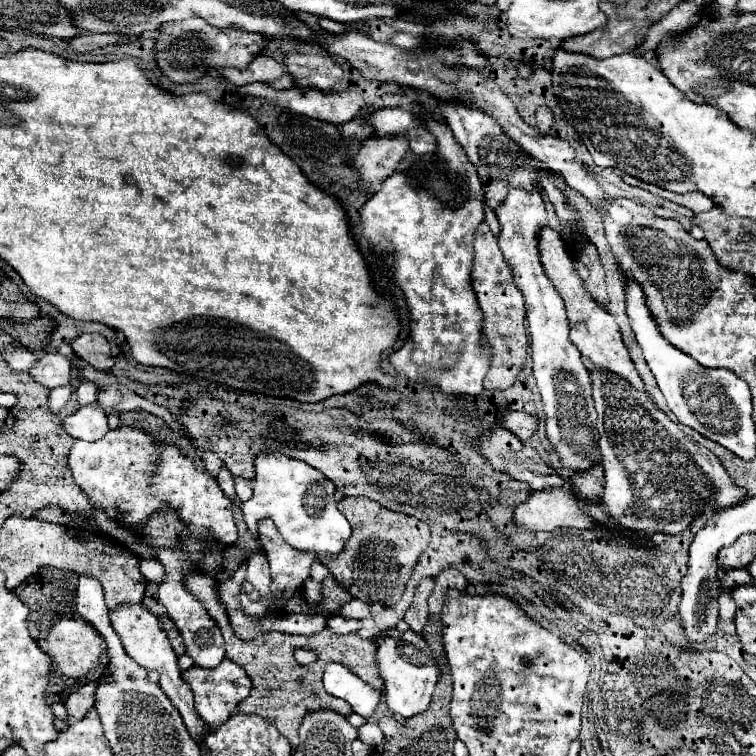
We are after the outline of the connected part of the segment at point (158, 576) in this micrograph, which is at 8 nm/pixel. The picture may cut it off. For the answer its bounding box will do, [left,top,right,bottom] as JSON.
[140,559,164,583]

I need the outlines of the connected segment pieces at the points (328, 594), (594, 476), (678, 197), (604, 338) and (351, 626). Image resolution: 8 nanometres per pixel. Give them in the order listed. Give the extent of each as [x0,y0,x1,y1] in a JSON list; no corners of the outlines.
[[324,575,352,609],[570,465,604,501],[642,183,714,213],[540,227,650,397],[328,617,362,635]]

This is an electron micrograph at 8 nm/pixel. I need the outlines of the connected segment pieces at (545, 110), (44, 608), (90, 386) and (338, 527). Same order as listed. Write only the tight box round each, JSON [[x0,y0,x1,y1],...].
[[535,106,554,135],[14,567,80,625],[74,381,98,407],[242,453,350,557]]

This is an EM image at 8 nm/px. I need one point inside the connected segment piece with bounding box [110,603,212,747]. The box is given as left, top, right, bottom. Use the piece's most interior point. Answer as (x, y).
(144, 640)

